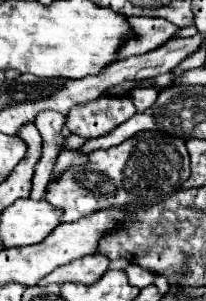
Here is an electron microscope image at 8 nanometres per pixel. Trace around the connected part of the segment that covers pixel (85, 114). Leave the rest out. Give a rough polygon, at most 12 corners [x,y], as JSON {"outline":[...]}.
{"outline":[[103,95],[69,109],[65,125],[95,139],[135,113],[129,97]]}

